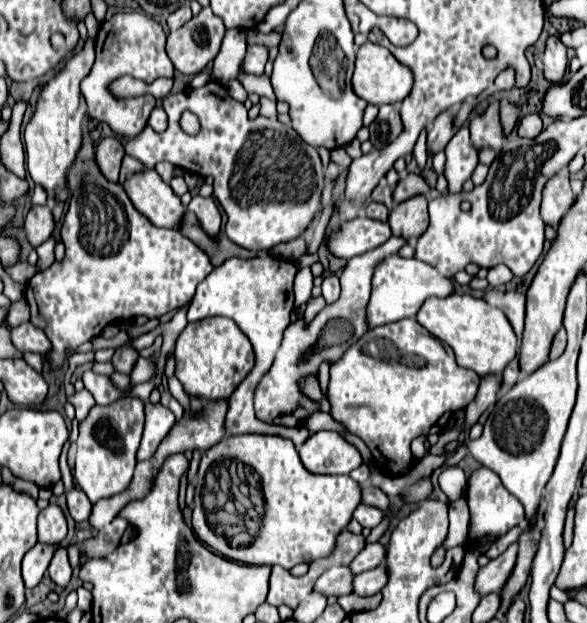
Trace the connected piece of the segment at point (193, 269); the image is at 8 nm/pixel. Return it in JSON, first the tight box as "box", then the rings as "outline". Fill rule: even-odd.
{"box":[26,134,212,368],"outline":[[[88,134],[78,154],[76,164],[68,174],[72,196],[68,198],[68,212],[60,228],[66,256],[62,262],[54,262],[48,270],[36,272],[26,284],[26,302],[32,312],[30,322],[42,328],[50,338],[52,352],[48,354],[48,360],[54,368],[62,366],[66,360],[66,348],[78,348],[114,322],[128,322],[136,316],[160,318],[166,312],[180,308],[184,302],[190,302],[196,286],[212,272],[208,256],[192,244],[192,240],[178,230],[156,228],[146,216],[136,212],[120,184],[112,184],[100,174],[94,162],[94,144]]]}

